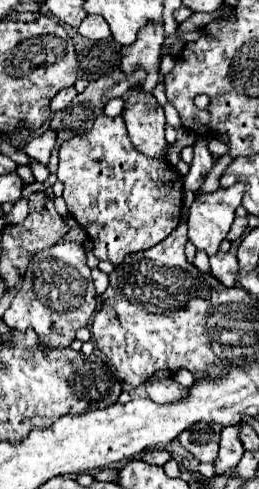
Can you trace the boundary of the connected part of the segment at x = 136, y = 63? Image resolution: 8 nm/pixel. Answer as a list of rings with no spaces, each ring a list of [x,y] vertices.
[[[148,22],[142,32],[138,32],[134,44],[122,46],[122,72],[132,74],[136,68],[148,72],[146,80],[140,84],[144,92],[152,92],[158,84],[158,64],[160,64],[160,46],[164,42],[164,24]]]

